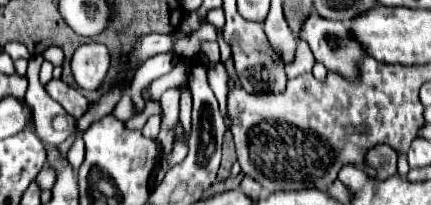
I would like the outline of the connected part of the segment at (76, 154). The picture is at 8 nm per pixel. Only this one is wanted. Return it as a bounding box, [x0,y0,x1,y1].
[66,137,84,171]

